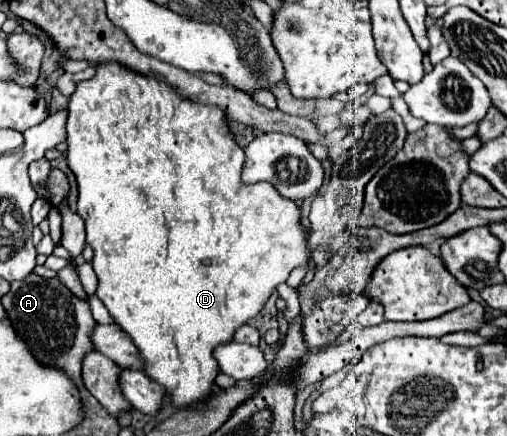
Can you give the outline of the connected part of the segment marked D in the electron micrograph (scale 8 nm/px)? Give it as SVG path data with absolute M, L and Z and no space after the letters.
M97 64L97 74L91 80L79 82L75 92L69 98L69 120L67 120L67 162L73 170L79 186L79 200L77 200L77 214L85 222L87 244L93 248L93 270L99 278L97 296L109 310L111 318L117 326L121 326L133 346L139 350L145 374L165 388L165 398L181 410L181 408L197 408L201 404L209 404L215 390L215 378L221 372L219 364L213 356L215 348L227 342L233 342L233 334L239 326L247 320L255 318L275 288L287 282L291 270L299 266L311 264L311 250L307 230L301 224L301 210L295 206L293 200L283 198L273 184L259 182L259 184L243 184L241 180L242 166L245 153L229 136L227 118L221 110L211 106L199 106L195 102L187 102L179 98L167 84L155 82L155 78L139 78L139 74L127 74L123 66L103 66Z

